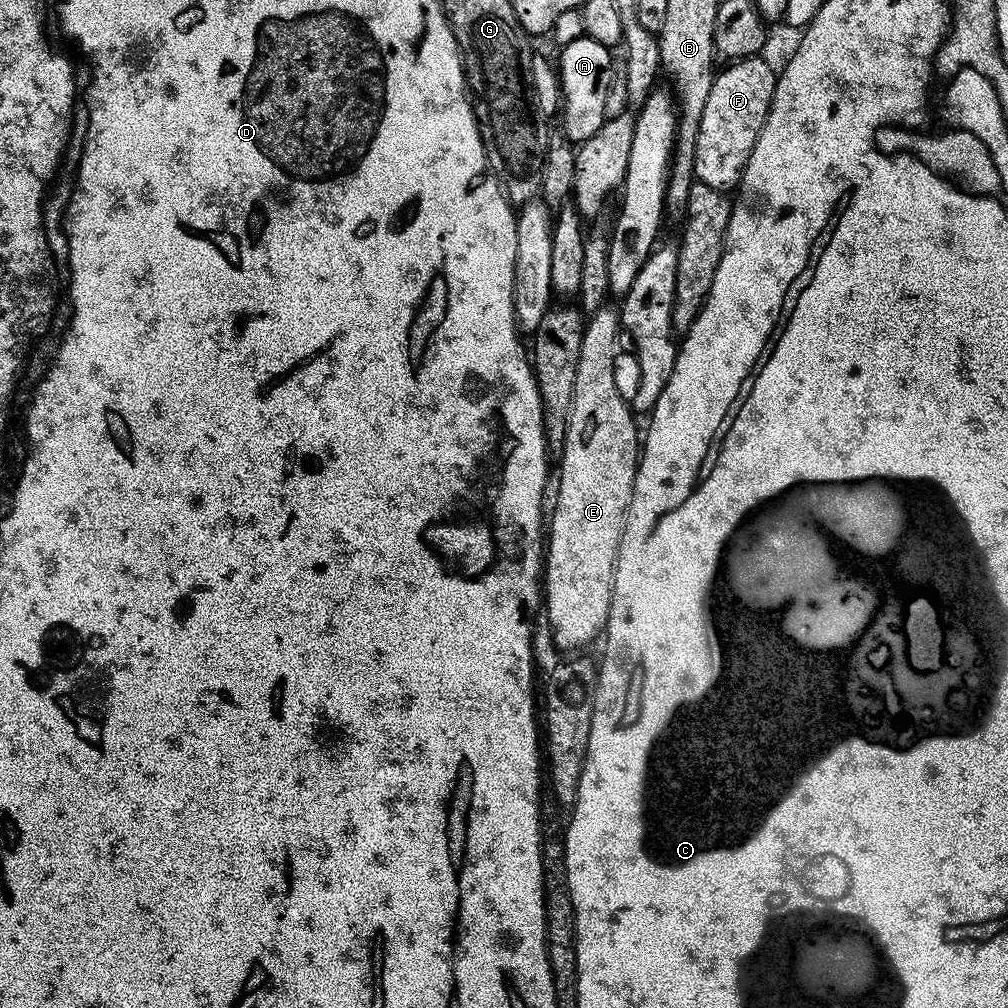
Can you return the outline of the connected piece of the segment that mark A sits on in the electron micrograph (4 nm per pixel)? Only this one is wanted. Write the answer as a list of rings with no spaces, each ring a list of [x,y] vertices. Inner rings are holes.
[[[582,34],[574,42],[563,45],[558,63],[559,88],[562,93],[563,135],[573,142],[588,140],[603,126],[606,114],[606,98],[612,79],[610,48]]]

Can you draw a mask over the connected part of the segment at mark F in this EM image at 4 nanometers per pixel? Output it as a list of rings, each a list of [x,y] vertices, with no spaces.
[[[759,55],[734,60],[713,75],[694,146],[694,176],[699,183],[729,190],[735,189],[744,177],[776,89],[777,69],[772,69],[764,59],[763,55]]]

